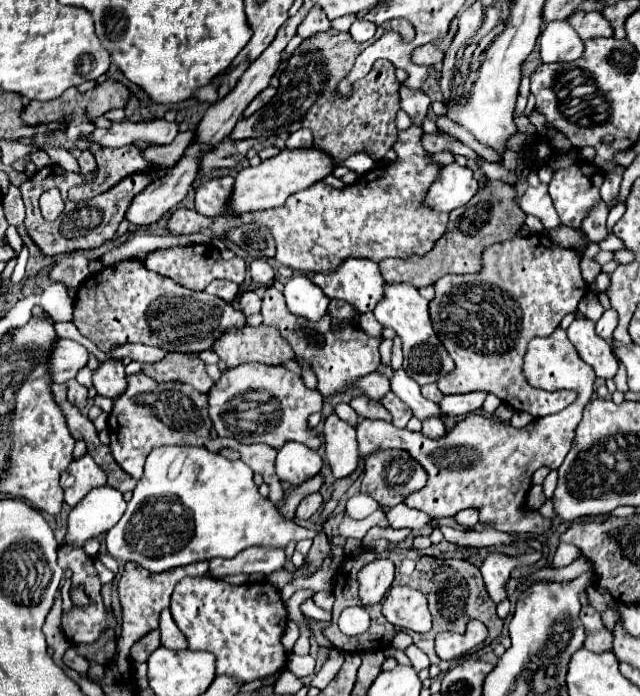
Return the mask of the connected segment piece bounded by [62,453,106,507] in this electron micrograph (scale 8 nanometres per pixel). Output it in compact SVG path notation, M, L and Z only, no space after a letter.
M84 453L80 459L74 459L62 475L64 501L74 507L92 487L106 485L104 471L96 465L90 453Z

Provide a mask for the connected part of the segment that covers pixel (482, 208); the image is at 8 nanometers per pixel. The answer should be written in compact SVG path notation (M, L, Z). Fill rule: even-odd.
M488 181L478 193L462 207L450 211L450 221L446 233L436 241L430 253L408 259L384 259L378 263L384 281L408 281L418 289L424 285L436 283L446 273L476 273L480 269L480 253L492 243L500 243L518 233L522 223L526 221L526 213L520 209L516 201L516 189L504 181ZM506 213L506 225L504 225Z

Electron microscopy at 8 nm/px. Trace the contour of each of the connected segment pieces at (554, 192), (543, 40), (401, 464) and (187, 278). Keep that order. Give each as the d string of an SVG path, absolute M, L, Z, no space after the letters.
M580 163L554 171L548 191L560 219L566 219L570 227L580 227L584 217L600 203L600 187L594 185L592 175L584 175Z
M566 21L544 23L540 33L540 55L544 63L574 61L582 55L582 39Z
M398 449L376 451L376 453L368 455L364 461L366 461L366 469L364 469L364 479L362 479L360 491L374 497L382 507L394 507L394 505L402 503L410 493L414 493L422 485L426 485L426 479L428 479L426 469L414 457L410 457L410 453L406 453L406 451L398 451Z
M176 245L176 247L168 247L168 249L156 249L156 251L148 253L144 265L160 275L174 279L176 283L180 283L182 287L188 287L192 291L204 291L206 285L212 283L214 279L228 279L238 285L242 285L246 279L244 259L234 257L234 259L226 261L226 259L222 259L220 251L214 245Z

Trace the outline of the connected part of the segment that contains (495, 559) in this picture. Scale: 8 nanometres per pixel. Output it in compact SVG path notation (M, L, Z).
M490 551L488 553L480 571L482 571L488 593L494 599L494 603L500 603L502 599L506 599L504 583L508 581L512 569L520 567L522 563L534 563L534 561L536 561L536 555L530 555L530 553L524 553L520 557L512 557L512 555L500 553L500 551Z

